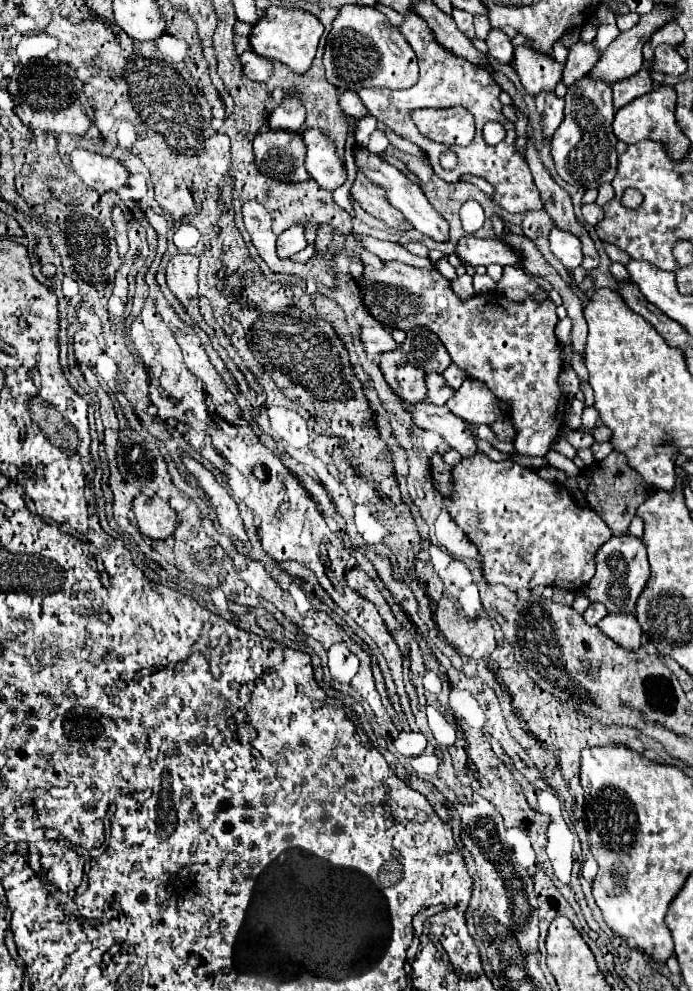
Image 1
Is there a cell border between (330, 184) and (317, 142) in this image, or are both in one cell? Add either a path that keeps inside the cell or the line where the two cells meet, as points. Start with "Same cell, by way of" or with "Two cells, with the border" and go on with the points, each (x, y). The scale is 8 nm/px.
Same cell, by way of (316, 163)

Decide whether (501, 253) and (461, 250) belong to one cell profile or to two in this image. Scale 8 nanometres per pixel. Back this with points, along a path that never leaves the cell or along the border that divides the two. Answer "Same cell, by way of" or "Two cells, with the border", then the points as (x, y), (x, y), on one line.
Same cell, by way of (499, 248), (473, 252)

